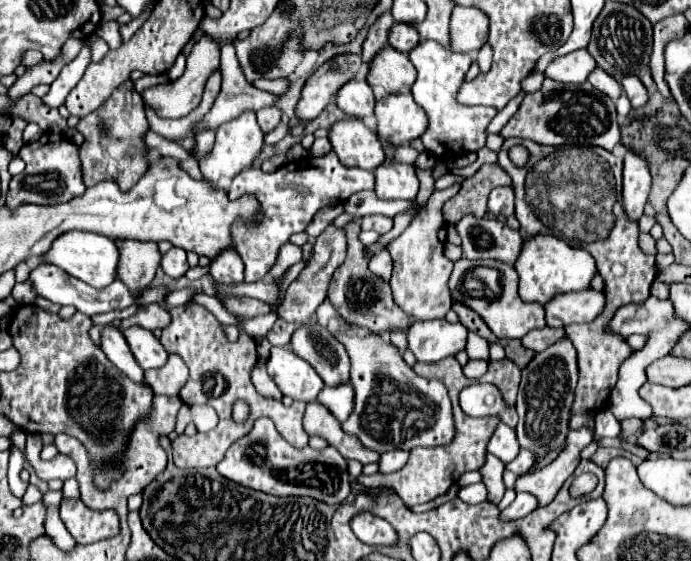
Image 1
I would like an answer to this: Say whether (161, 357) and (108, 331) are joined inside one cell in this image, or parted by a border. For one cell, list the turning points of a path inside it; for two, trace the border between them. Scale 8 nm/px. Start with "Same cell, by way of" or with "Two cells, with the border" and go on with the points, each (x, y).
Two cells, with the border (122, 330), (134, 359), (144, 371)

